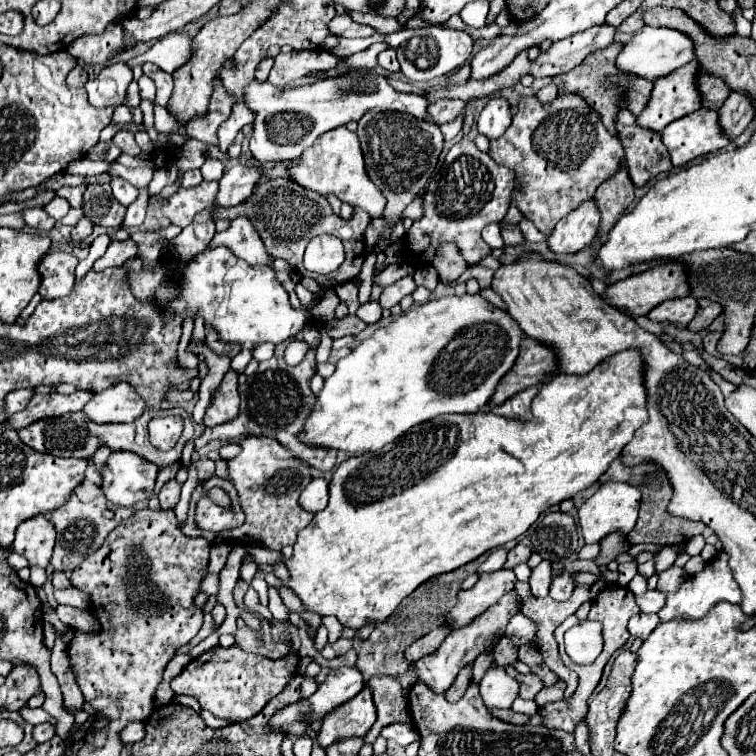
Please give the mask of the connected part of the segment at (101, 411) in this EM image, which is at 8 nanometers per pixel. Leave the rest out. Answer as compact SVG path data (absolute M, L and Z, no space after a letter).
M118 382L98 394L84 406L92 422L132 422L146 410L146 402L128 382Z

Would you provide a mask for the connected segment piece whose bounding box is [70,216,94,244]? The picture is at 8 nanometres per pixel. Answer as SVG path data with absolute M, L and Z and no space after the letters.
M82 216L82 220L72 228L72 232L70 232L70 238L72 238L72 242L74 244L78 244L78 242L82 242L84 238L88 238L90 236L90 232L92 232L92 222L90 222L90 218L86 218L86 216Z

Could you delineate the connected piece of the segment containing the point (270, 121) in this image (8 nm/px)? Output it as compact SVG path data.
M348 72L338 78L320 80L300 88L276 88L272 84L258 84L246 88L246 104L256 112L254 132L250 138L250 152L256 160L294 160L314 140L350 120L360 120L366 112L406 112L420 120L432 120L428 114L426 96L396 92L384 76L376 72Z

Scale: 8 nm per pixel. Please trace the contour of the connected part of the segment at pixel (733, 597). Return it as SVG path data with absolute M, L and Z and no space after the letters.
M718 552L710 562L706 562L704 570L700 570L692 576L686 576L686 580L680 584L680 588L676 592L666 592L666 604L658 612L660 620L666 622L666 620L672 620L672 618L678 618L678 616L686 616L686 618L692 618L692 620L702 618L720 600L740 604L742 602L742 590L738 588L734 576L732 576L732 570L728 566L728 558L730 556L726 552Z

